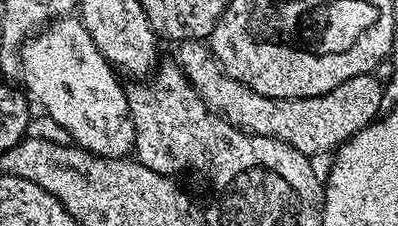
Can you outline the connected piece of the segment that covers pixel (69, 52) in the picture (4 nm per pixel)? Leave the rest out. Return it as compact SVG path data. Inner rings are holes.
M58 17L54 21L54 35L42 35L38 43L30 43L30 47L26 47L25 90L34 94L35 101L50 114L51 121L63 127L84 150L94 155L125 156L132 147L134 126L127 114L123 84L115 68L98 52L92 36L80 36L77 30L69 26L67 18Z

